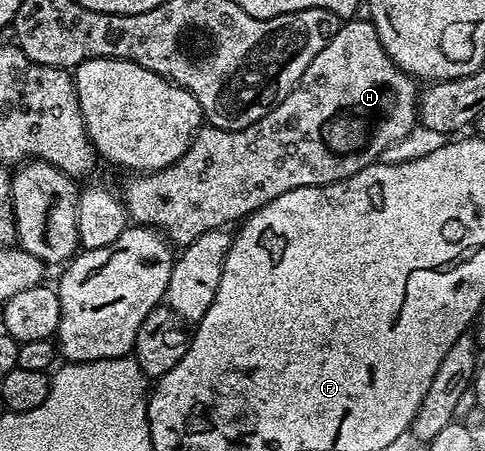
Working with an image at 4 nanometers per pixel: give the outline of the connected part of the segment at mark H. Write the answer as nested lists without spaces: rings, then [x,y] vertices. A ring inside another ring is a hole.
[[[352,18],[347,22],[341,23],[340,29],[332,35],[332,41],[316,55],[314,62],[310,62],[310,66],[306,66],[306,74],[302,74],[302,78],[298,78],[294,90],[290,90],[290,94],[286,94],[286,98],[282,98],[282,102],[278,106],[274,106],[266,115],[258,118],[258,122],[254,122],[242,130],[234,130],[233,132],[211,126],[201,127],[200,131],[192,137],[186,154],[182,154],[182,158],[178,158],[178,162],[174,162],[157,172],[133,175],[131,177],[132,181],[125,186],[124,192],[122,191],[124,207],[128,210],[131,223],[136,226],[155,228],[163,233],[173,245],[183,246],[194,242],[194,238],[198,238],[210,230],[214,230],[215,228],[227,229],[229,226],[232,226],[228,224],[234,223],[233,225],[235,225],[237,222],[243,221],[262,206],[266,206],[266,202],[278,198],[278,194],[286,194],[290,190],[298,190],[306,186],[333,184],[339,180],[350,178],[354,174],[358,174],[358,170],[377,163],[382,150],[386,150],[386,146],[398,142],[398,138],[403,138],[405,134],[410,134],[410,130],[415,128],[418,123],[417,81],[409,76],[408,73],[402,71],[388,57],[386,50],[382,46],[382,42],[378,38],[376,27],[372,25],[371,19],[360,19]]]

